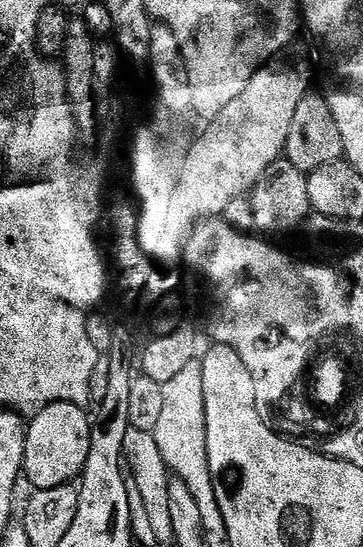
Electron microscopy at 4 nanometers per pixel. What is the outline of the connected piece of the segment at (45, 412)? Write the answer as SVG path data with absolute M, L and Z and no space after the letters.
M65 401L54 402L27 421L24 433L23 475L33 489L57 488L72 484L84 471L86 454L90 454L92 420L88 412Z

